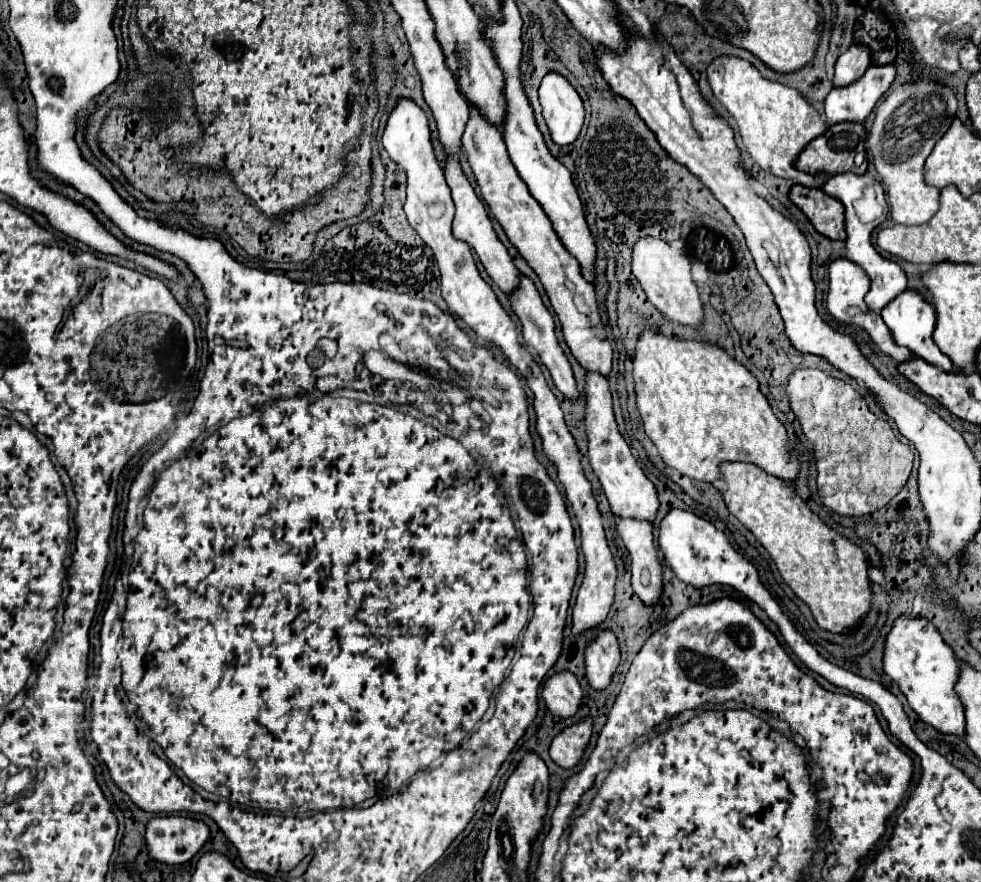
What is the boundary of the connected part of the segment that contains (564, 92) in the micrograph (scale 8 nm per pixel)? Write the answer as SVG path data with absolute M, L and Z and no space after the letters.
M547 72L539 86L539 102L553 142L559 146L575 142L583 126L585 108L571 82L559 72Z

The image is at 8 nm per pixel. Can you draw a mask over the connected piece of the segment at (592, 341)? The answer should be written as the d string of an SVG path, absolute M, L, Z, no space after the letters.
M469 104L469 122L463 132L463 150L491 214L499 220L511 244L541 278L541 284L549 294L551 306L561 322L563 336L567 346L571 348L571 354L585 370L597 370L607 376L611 370L613 348L607 342L603 322L599 318L593 284L585 282L581 266L577 266L577 260L569 254L569 250L565 250L541 204L529 194L529 188L511 164L499 126L493 126L493 122L489 122L473 104Z

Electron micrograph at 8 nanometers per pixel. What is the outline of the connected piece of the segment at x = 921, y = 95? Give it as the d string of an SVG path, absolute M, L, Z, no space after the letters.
M915 82L895 88L877 108L875 122L867 134L865 146L873 154L875 170L887 190L891 206L891 220L897 224L923 224L939 208L939 188L933 188L923 178L925 158L931 154L935 142L949 130L957 112L957 98L951 88L935 82Z

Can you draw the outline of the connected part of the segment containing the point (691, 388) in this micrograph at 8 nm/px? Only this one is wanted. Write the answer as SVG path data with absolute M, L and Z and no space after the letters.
M645 328L635 344L633 380L637 394L637 410L641 414L645 434L659 450L663 462L683 476L715 482L719 480L721 462L751 462L765 472L783 480L793 480L799 472L799 456L789 452L785 426L775 418L767 398L759 390L757 378L721 346L679 336L665 336Z

